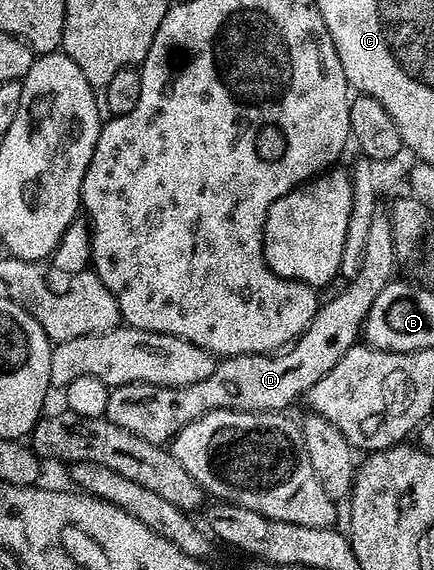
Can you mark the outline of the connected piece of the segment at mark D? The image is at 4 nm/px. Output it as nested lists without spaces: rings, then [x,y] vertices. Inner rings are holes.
[[[377,212],[367,231],[364,258],[361,260],[360,271],[347,283],[341,294],[336,294],[328,303],[321,305],[316,311],[314,320],[306,327],[304,333],[291,343],[290,348],[283,352],[271,354],[233,354],[217,361],[214,372],[206,376],[206,380],[198,380],[198,384],[189,386],[151,386],[149,382],[135,382],[129,386],[117,386],[109,393],[107,417],[118,428],[126,428],[126,432],[134,432],[134,436],[140,436],[155,446],[164,446],[171,443],[172,439],[183,426],[190,424],[196,418],[208,414],[212,410],[243,410],[245,412],[284,412],[287,406],[295,398],[303,399],[330,368],[346,356],[346,352],[354,345],[362,334],[362,327],[374,300],[378,300],[378,292],[386,288],[388,282],[393,281],[398,263],[396,245],[392,235],[392,219],[387,213]]]

